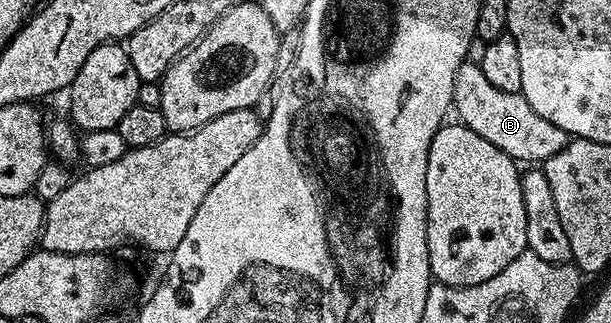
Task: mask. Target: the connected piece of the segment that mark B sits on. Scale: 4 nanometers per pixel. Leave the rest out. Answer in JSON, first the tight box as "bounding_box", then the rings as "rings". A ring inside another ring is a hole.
{"bounding_box":[452,61,571,165],"rings":[[[466,61],[455,75],[452,110],[461,124],[471,129],[471,133],[479,133],[483,141],[491,141],[495,149],[503,149],[507,157],[521,165],[544,165],[559,153],[559,149],[569,144],[571,138],[566,131],[559,129],[559,125],[551,125],[547,117],[539,117],[521,94],[495,89],[477,61]]]}

